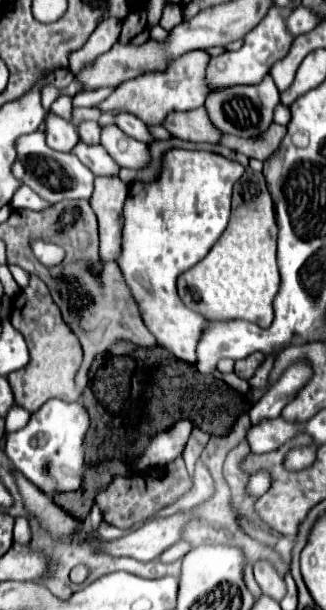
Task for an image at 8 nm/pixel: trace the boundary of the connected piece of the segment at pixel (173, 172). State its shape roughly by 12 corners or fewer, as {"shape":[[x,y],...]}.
{"shape":[[174,149],[132,183],[118,265],[150,333],[196,363],[176,279],[224,233],[244,167]]}

